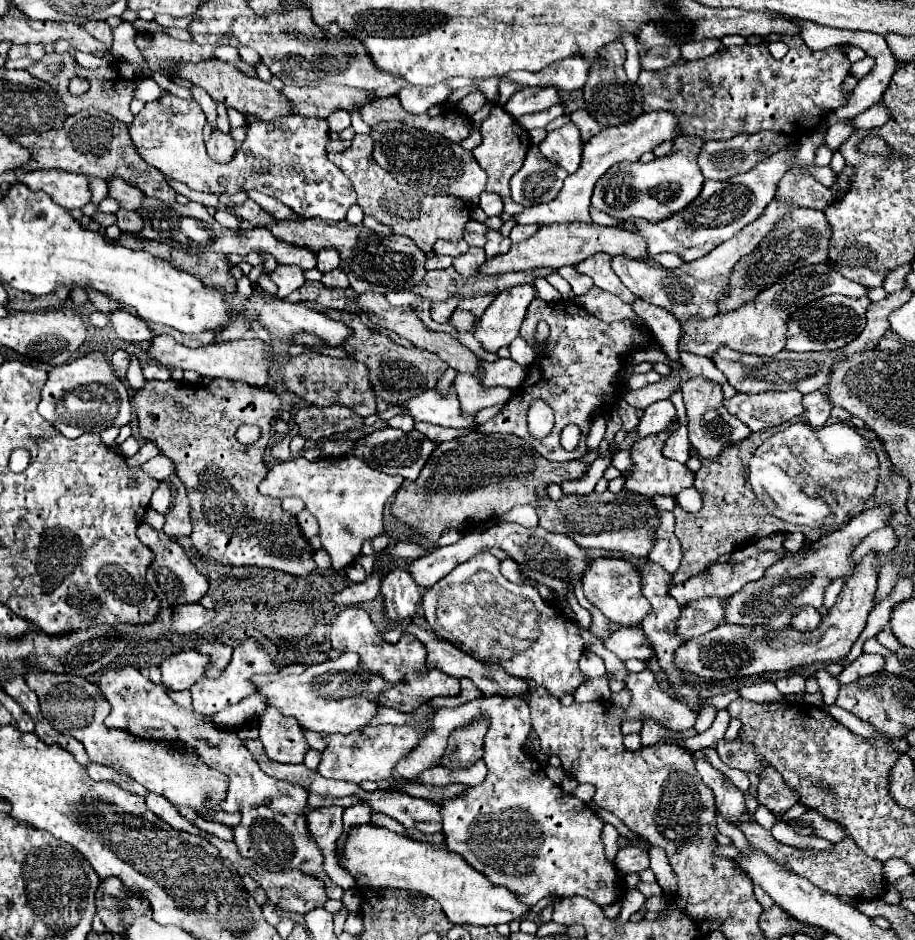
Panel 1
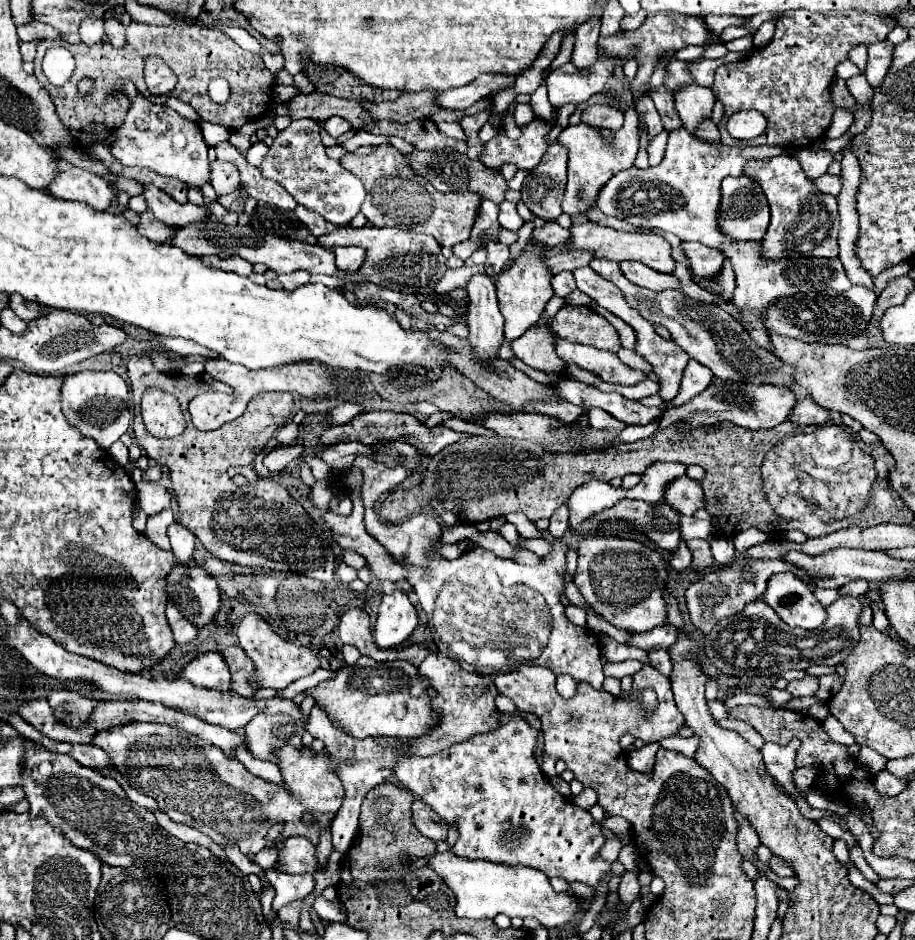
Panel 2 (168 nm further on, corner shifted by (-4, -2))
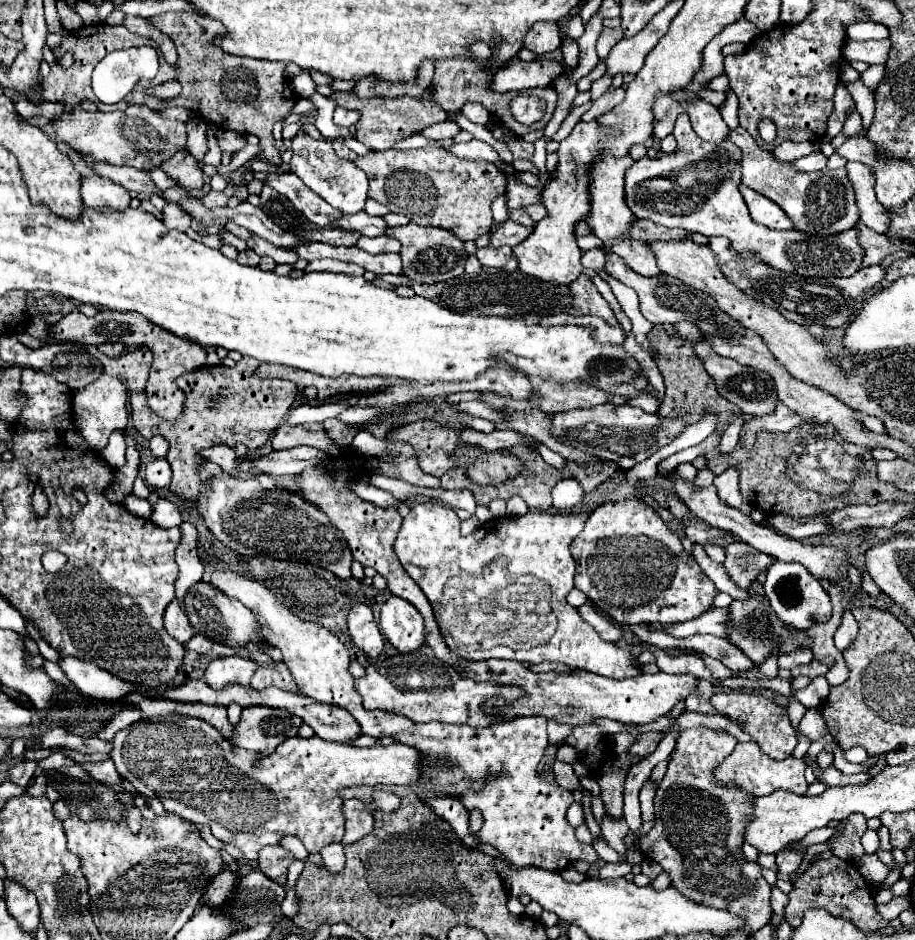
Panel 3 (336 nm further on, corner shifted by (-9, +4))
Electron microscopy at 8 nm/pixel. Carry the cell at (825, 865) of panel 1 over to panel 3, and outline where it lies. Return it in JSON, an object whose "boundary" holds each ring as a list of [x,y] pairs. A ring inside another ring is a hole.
{"boundary":[[[783,849],[777,853],[777,865],[781,873],[793,873],[799,869],[801,861],[805,859],[805,853],[798,851]]]}

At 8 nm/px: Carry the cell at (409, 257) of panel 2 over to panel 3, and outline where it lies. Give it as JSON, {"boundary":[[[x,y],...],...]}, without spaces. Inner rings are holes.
{"boundary":[[[407,223],[401,227],[387,227],[387,237],[393,237],[401,243],[401,261],[403,261],[403,275],[415,283],[439,283],[453,277],[459,277],[465,267],[467,251],[463,249],[463,241],[455,235],[449,235],[445,229],[437,227],[421,227],[415,223]],[[457,239],[457,243],[453,241]]]}

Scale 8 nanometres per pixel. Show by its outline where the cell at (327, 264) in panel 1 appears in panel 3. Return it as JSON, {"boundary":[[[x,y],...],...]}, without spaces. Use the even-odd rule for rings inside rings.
{"boundary":[[[361,237],[357,241],[357,247],[371,253],[371,255],[377,255],[377,253],[395,253],[395,251],[399,251],[401,245],[395,239],[389,239],[389,237],[375,237],[375,239]]]}

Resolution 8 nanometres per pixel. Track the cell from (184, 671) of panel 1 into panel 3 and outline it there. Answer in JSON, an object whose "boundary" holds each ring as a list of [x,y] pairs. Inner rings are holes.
{"boundary":[[[217,657],[205,669],[205,681],[211,687],[223,687],[225,683],[241,683],[249,687],[249,679],[257,663],[245,657]]]}

